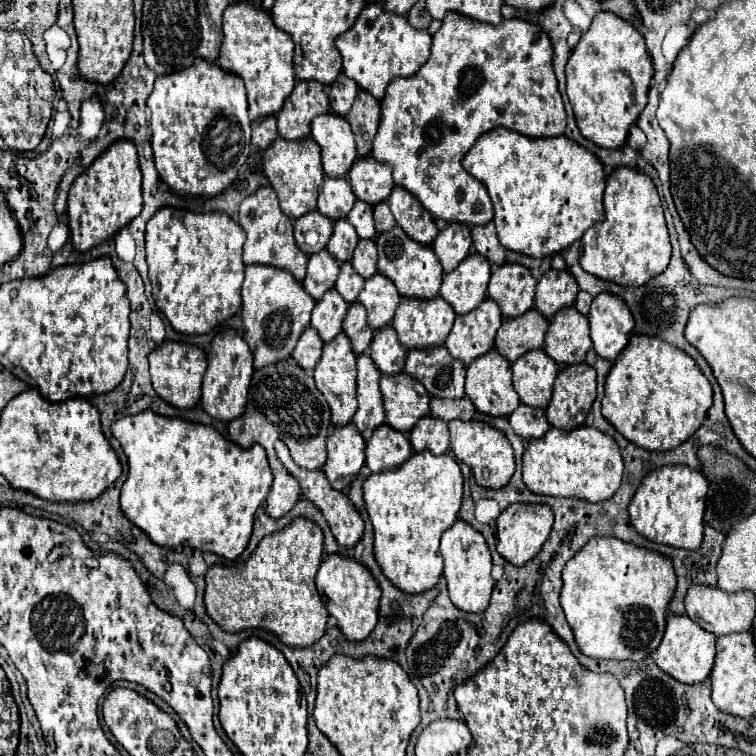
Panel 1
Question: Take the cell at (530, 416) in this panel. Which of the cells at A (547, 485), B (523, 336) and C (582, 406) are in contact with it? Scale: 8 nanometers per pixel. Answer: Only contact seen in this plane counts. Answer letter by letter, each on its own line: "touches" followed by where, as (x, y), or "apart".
A: touches (539, 437)
B: apart
C: touches (547, 418)

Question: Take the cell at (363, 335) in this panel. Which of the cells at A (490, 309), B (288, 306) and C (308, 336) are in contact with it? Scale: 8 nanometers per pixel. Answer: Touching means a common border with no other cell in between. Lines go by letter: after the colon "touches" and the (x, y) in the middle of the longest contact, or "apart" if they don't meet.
A: apart
B: apart
C: apart

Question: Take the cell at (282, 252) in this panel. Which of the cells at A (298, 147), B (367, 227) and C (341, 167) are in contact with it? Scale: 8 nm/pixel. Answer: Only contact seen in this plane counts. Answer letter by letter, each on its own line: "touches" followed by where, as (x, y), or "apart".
A: touches (278, 202)
B: apart
C: apart

